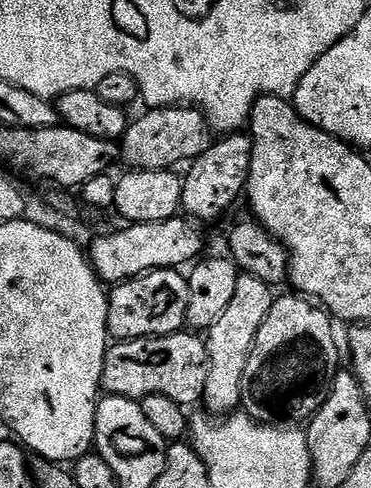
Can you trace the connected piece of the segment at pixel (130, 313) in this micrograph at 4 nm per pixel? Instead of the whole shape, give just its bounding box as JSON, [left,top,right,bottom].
[108,268,189,342]

